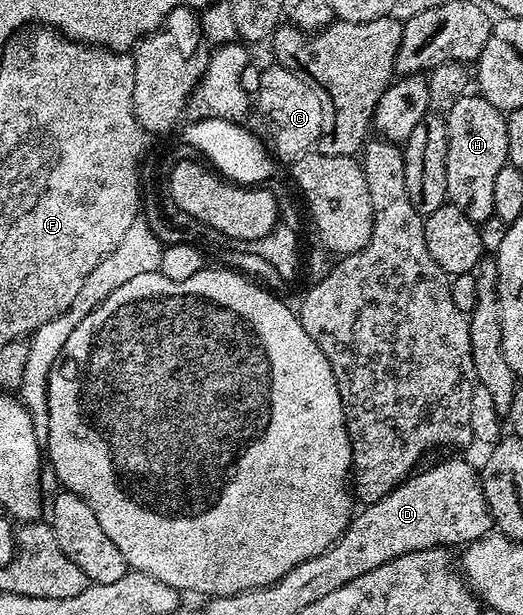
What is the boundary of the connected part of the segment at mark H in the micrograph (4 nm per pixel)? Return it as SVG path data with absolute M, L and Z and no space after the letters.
M468 92L445 111L447 120L447 155L445 156L445 184L447 202L456 206L476 224L495 217L493 187L497 172L507 161L507 120L499 110L478 92Z

